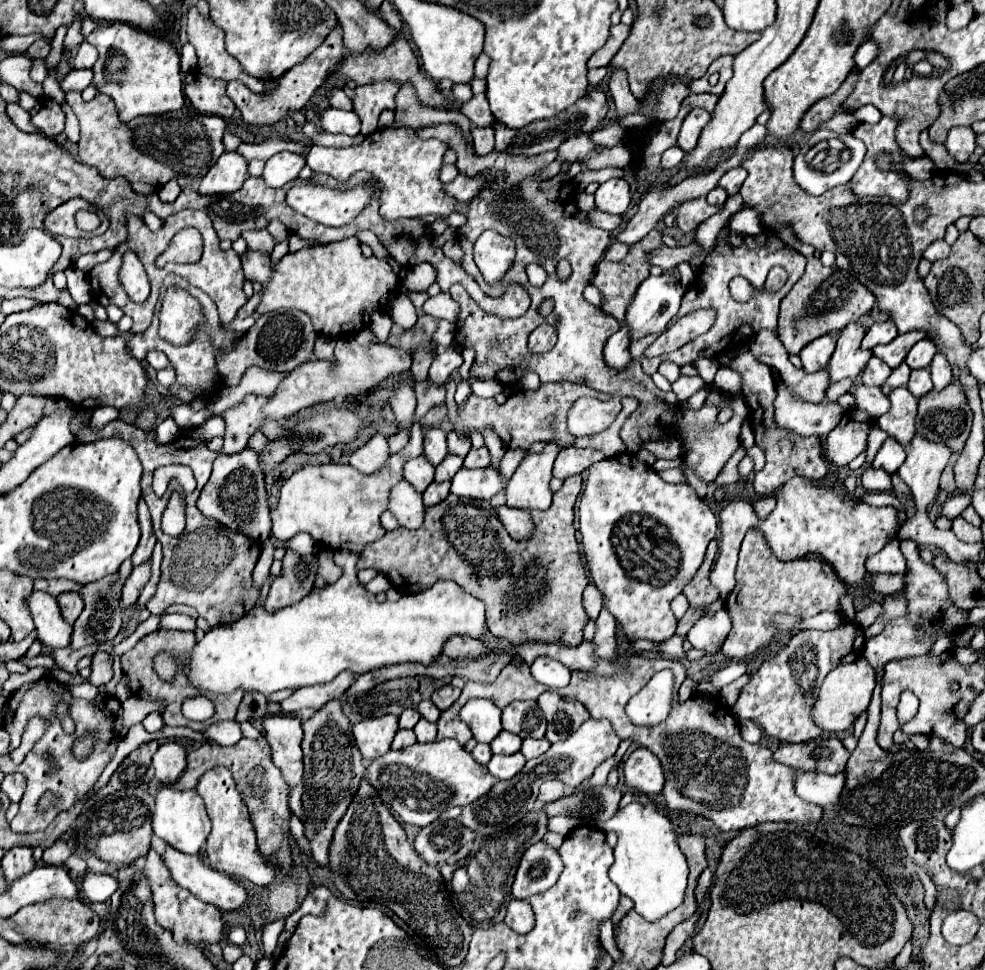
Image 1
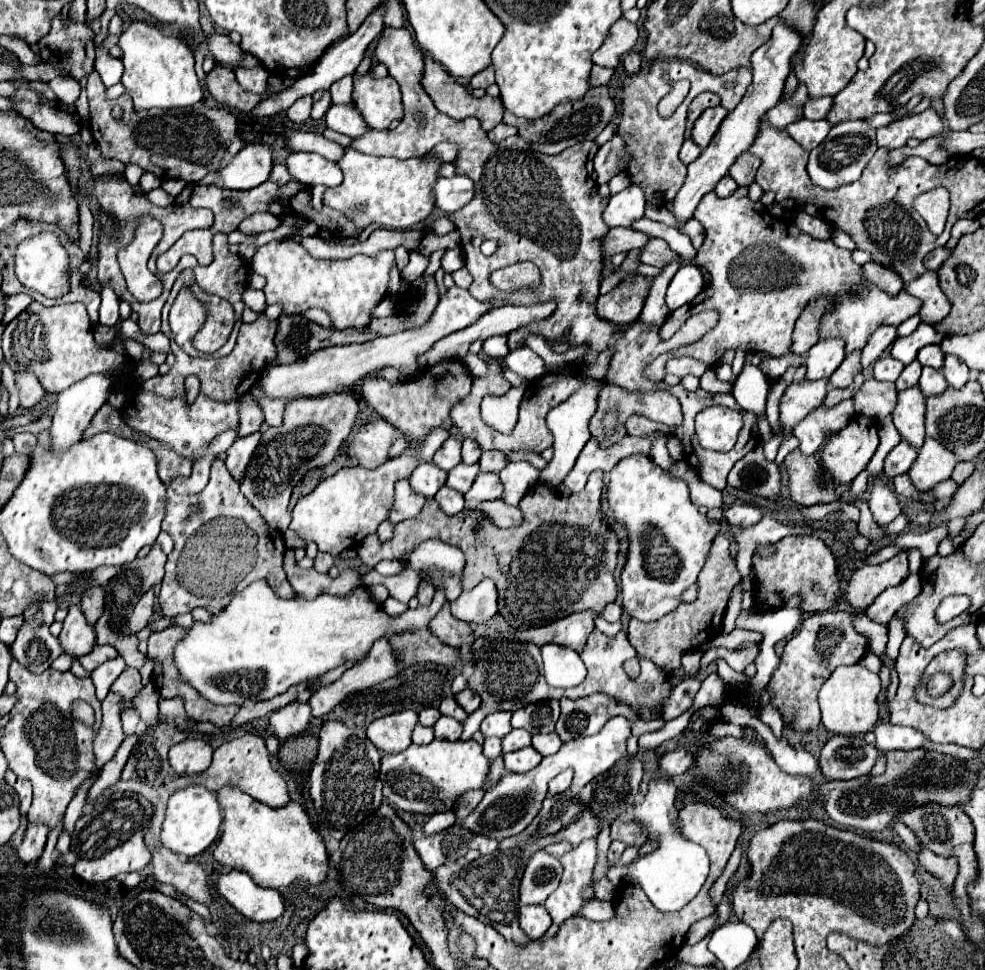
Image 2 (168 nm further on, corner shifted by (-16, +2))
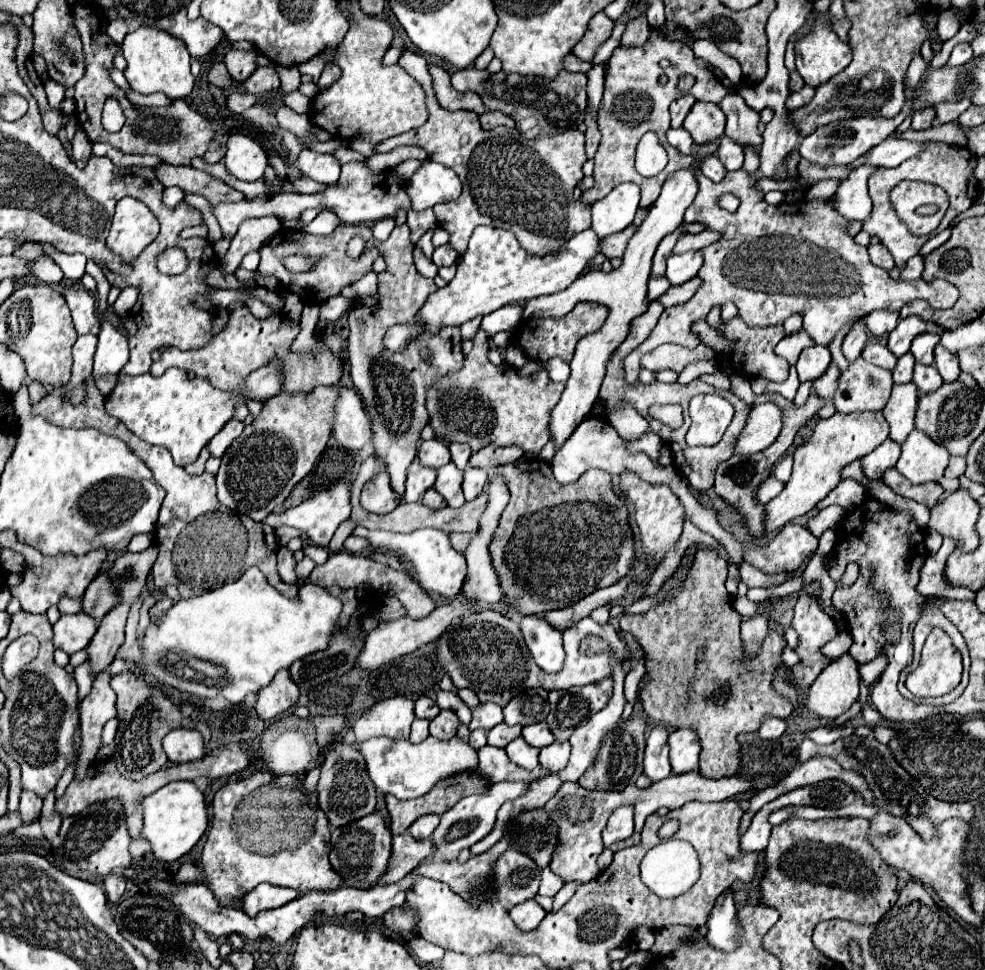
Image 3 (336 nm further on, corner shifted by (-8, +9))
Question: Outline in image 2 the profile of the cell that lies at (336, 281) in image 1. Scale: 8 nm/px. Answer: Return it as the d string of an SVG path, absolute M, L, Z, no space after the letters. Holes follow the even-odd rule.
M282 240L282 242L268 242L266 246L260 246L252 258L252 268L256 274L266 278L264 292L268 294L268 306L270 304L282 304L284 314L300 314L310 308L322 308L330 314L332 324L336 330L346 330L346 328L362 328L370 322L372 310L376 304L388 294L388 284L390 284L390 270L396 266L394 252L384 250L378 256L370 258L364 254L356 254L350 260L316 260L304 248L292 240Z

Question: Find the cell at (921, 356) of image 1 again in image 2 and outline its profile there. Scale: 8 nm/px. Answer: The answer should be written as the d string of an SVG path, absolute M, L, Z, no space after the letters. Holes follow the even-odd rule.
M932 344L932 346L924 346L920 352L918 352L918 362L922 366L930 366L930 368L942 368L942 362L944 362L944 352L940 350L940 346Z

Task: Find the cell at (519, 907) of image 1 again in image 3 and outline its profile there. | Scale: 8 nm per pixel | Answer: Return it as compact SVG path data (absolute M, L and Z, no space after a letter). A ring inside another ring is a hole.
M528 899L516 907L510 909L510 917L512 921L516 923L518 929L522 931L532 931L538 927L538 923L544 919L546 911L534 901L534 899Z

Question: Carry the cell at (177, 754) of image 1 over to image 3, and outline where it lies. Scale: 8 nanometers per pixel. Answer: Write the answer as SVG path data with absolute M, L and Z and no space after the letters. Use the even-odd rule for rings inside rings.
M172 729L164 737L164 751L172 763L190 763L204 757L204 741L196 729Z

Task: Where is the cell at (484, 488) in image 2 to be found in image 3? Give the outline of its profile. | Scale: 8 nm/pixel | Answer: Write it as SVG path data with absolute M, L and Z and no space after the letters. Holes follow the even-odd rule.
M466 467L464 469L464 479L462 479L462 491L466 501L476 499L482 493L482 487L486 485L486 471L484 469L474 469L474 467Z

